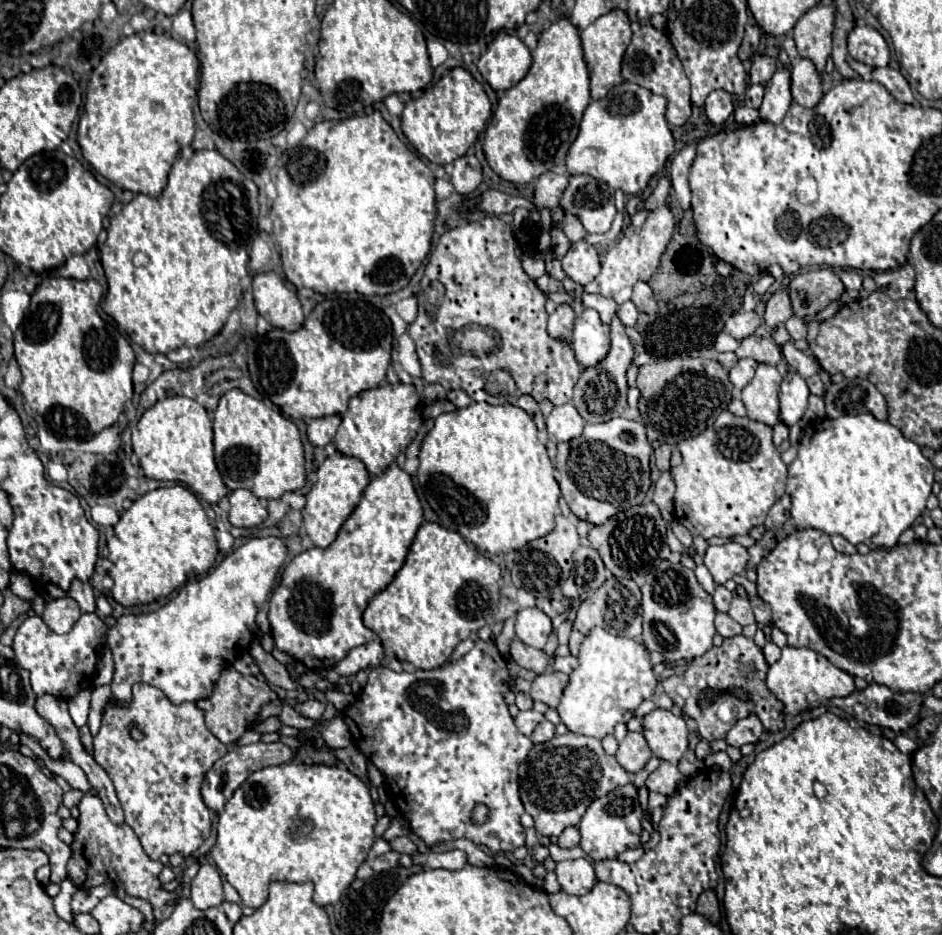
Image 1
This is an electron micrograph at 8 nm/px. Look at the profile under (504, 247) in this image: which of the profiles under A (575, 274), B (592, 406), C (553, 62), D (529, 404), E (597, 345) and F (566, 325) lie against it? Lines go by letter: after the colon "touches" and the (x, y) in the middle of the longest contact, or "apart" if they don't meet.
A: apart
B: touches (576, 384)
C: apart
D: touches (528, 395)
E: touches (575, 355)
F: touches (553, 335)

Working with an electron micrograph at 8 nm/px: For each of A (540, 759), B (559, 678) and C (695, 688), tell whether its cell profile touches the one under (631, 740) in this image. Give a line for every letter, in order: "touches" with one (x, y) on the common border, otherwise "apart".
A: touches (622, 766)
B: apart
C: apart

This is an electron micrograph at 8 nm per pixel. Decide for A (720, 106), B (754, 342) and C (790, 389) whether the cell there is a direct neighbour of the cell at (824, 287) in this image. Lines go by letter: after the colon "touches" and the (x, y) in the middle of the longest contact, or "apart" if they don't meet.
A: apart
B: apart
C: apart

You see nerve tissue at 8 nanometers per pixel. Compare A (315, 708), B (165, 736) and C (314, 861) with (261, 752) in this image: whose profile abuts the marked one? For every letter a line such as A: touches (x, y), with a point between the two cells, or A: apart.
A: apart
B: touches (200, 790)
C: touches (246, 779)

